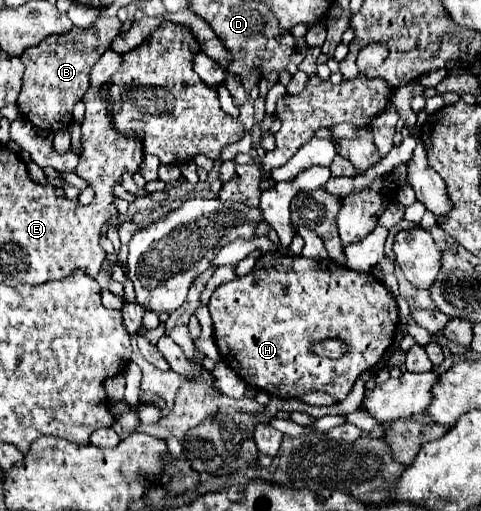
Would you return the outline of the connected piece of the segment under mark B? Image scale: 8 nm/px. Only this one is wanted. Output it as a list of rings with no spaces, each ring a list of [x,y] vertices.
[[[100,17],[93,27],[79,29],[73,27],[69,33],[47,37],[39,45],[25,49],[21,61],[25,63],[23,89],[19,93],[17,105],[21,115],[39,129],[59,131],[71,123],[71,111],[75,101],[79,101],[89,89],[89,71],[97,59],[109,49],[111,41],[120,33],[121,21],[117,17]]]

